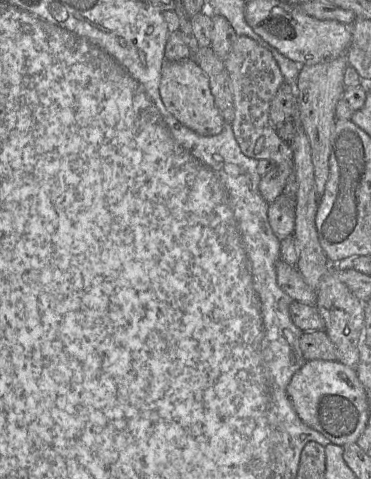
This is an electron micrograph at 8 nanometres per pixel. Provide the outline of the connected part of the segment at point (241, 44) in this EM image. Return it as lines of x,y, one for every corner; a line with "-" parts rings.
237,36
223,63
230,78
233,95
232,130
241,152
247,157
269,160
275,165
293,163
291,145
279,137
269,117
271,101
285,82
273,55
253,39

